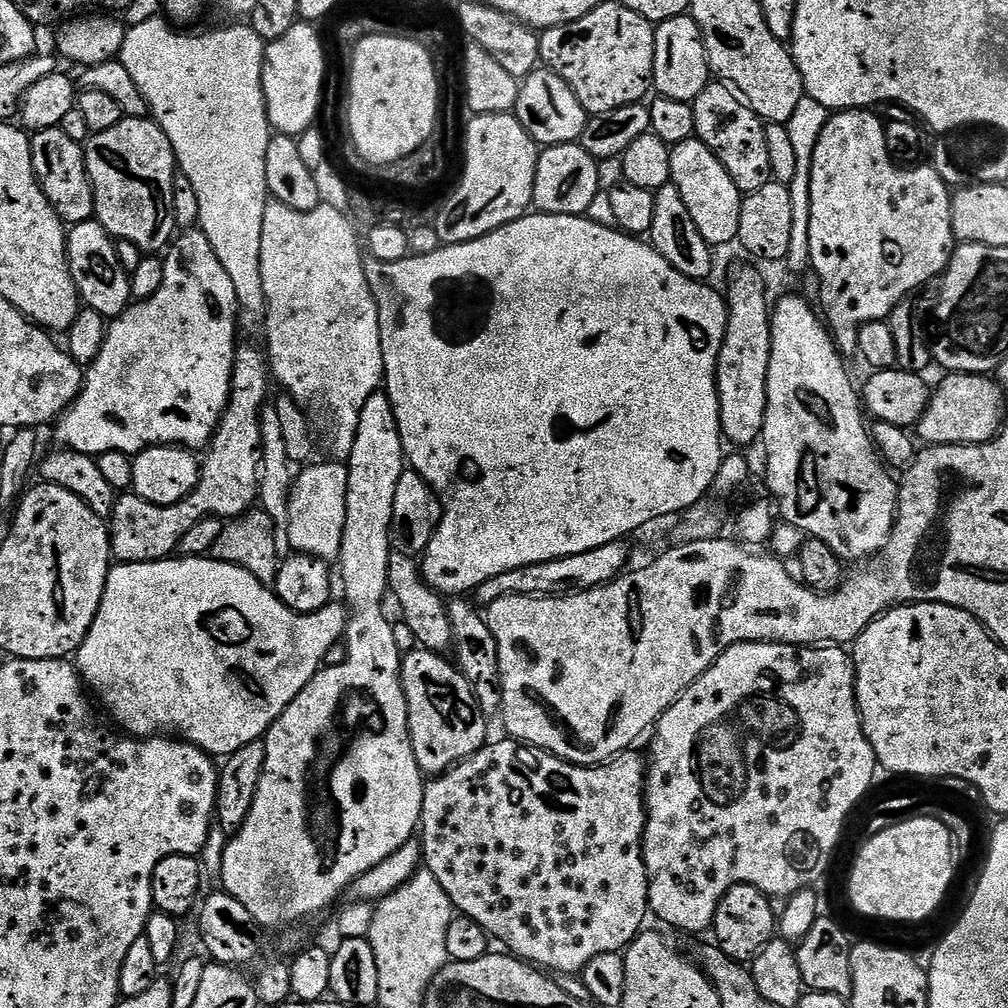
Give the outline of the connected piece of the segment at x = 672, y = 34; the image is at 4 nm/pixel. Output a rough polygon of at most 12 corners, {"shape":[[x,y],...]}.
{"shape":[[691,15],[655,29],[655,91],[691,104],[710,82]]}

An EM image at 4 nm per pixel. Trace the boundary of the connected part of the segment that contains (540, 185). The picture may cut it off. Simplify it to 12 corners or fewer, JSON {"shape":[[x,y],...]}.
{"shape":[[579,142],[538,158],[532,203],[582,216],[602,191],[598,161]]}

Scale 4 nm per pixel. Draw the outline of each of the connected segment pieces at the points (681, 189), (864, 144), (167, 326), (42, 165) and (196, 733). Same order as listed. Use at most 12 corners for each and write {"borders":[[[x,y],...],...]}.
{"borders":[[[671,145],[678,186],[709,246],[733,243],[742,199],[714,150]],[[875,111],[810,170],[823,319],[856,334],[943,277],[952,192]],[[181,231],[55,425],[95,458],[211,445],[234,282]],[[62,129],[31,137],[36,180],[65,225],[96,215],[84,149]],[[233,564],[109,567],[76,671],[127,735],[267,736],[350,612]]]}

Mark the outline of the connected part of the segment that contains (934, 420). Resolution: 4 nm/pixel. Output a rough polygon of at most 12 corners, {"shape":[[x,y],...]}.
{"shape":[[979,372],[935,385],[915,435],[928,446],[988,444],[1005,389]]}

